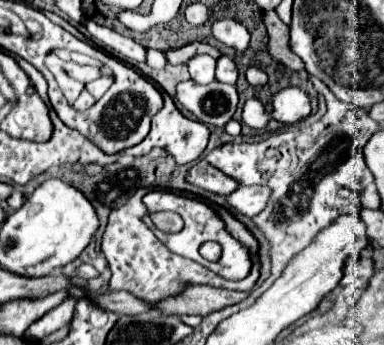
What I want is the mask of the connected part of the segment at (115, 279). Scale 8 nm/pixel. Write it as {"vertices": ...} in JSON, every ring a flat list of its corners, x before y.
{"vertices":[[137,189,135,195,131,195,131,199,123,207,115,209,109,215,109,225,107,225,107,229,103,233,103,241,101,241,101,251,111,269,109,289,129,291,135,297,141,297,145,301,159,301,161,297,177,295,185,283,205,283,205,285,213,285,213,287,233,289,233,291,253,289,253,285,259,277,257,257,255,257,255,267,249,271,249,277,245,277,241,281,227,281,227,279,215,275,213,271,201,267,199,263,165,249,165,245,161,245,161,241,157,241,153,231,149,231,147,225,141,221,141,217,145,215,145,205,141,203,145,193,147,193,147,189]]}

